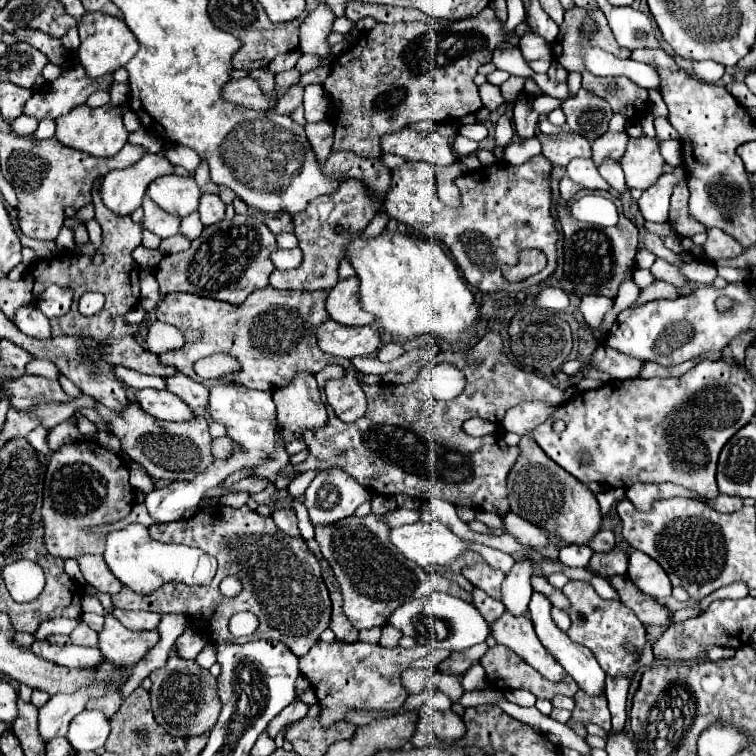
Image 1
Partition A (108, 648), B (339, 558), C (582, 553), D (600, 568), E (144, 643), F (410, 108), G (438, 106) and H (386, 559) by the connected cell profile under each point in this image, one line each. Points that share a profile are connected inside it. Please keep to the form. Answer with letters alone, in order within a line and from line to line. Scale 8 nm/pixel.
A E
B H
C
D
F G

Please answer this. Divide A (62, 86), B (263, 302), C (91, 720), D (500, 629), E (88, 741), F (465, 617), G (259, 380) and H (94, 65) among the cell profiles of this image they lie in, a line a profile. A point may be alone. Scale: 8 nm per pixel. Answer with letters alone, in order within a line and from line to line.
A
B G
C E
D
F
H

